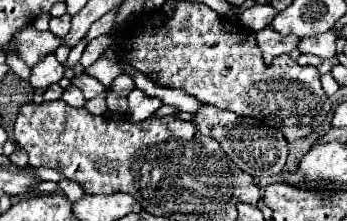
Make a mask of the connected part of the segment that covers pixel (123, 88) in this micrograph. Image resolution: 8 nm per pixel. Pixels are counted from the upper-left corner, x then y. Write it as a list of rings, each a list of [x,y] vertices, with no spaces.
[[[127,74],[119,76],[119,78],[113,82],[111,90],[117,92],[117,94],[129,94],[131,90],[135,90],[135,80],[133,80],[133,76],[127,76]]]

